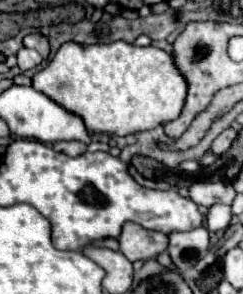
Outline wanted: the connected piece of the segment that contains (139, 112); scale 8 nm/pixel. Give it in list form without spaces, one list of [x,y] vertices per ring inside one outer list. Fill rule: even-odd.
[[[115,41],[109,45],[79,45],[65,43],[53,57],[53,61],[33,77],[33,87],[43,95],[51,97],[71,113],[83,117],[85,127],[93,133],[109,133],[109,135],[129,135],[147,129],[155,129],[157,125],[165,125],[175,121],[185,105],[189,83],[181,75],[173,53],[167,53],[159,47],[137,47],[125,41]]]

